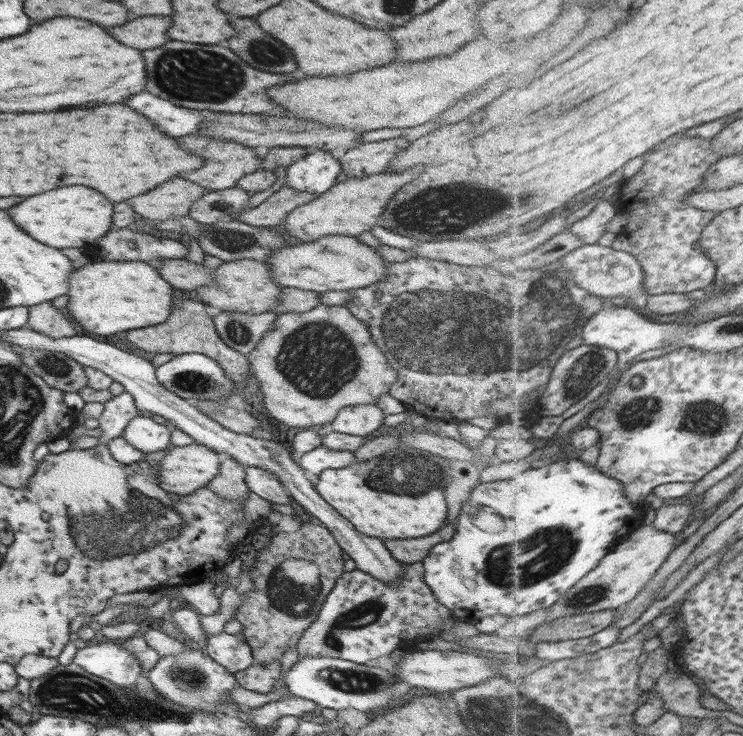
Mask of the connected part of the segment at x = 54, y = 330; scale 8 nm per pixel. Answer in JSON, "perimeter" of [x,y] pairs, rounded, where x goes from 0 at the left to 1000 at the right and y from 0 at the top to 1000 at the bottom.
{"perimeter":[[[67,409],[52,412],[38,417],[38,433],[35,438],[38,446],[66,457],[66,459],[96,459],[104,451],[98,446],[98,438],[90,435],[85,427],[78,424],[77,418],[69,414]]]}

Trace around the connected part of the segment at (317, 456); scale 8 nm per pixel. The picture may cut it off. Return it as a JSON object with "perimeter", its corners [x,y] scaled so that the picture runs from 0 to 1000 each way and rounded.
{"perimeter":[[[435,606],[421,609],[401,624],[401,633],[421,645],[429,645],[439,637],[456,637],[474,632],[476,621],[472,611],[440,611]]]}

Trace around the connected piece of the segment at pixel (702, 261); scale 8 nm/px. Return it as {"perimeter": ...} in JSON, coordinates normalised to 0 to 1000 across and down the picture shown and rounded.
{"perimeter":[[[921,181],[899,188],[869,207],[864,227],[840,247],[836,264],[825,270],[832,284],[845,292],[845,303],[830,318],[825,336],[857,349],[868,370],[865,391],[876,401],[931,399],[954,389],[965,376],[965,360],[946,341],[941,326],[966,288],[942,285],[919,274],[941,260],[957,226],[972,216],[970,208],[960,205],[960,196],[960,186],[946,190]]]}

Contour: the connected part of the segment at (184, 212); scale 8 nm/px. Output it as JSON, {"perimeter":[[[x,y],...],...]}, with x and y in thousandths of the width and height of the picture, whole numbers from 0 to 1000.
{"perimeter":[[[242,238],[230,245],[222,245],[219,250],[209,253],[206,258],[179,266],[168,274],[187,295],[203,302],[253,293],[260,273],[281,258],[269,255],[254,245],[244,245],[244,242]]]}

